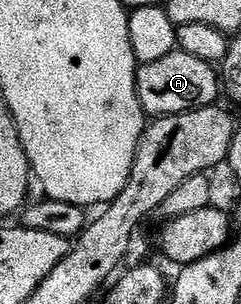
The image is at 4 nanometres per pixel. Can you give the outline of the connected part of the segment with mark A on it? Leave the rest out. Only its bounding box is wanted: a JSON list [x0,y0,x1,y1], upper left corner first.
[136,51,220,119]

